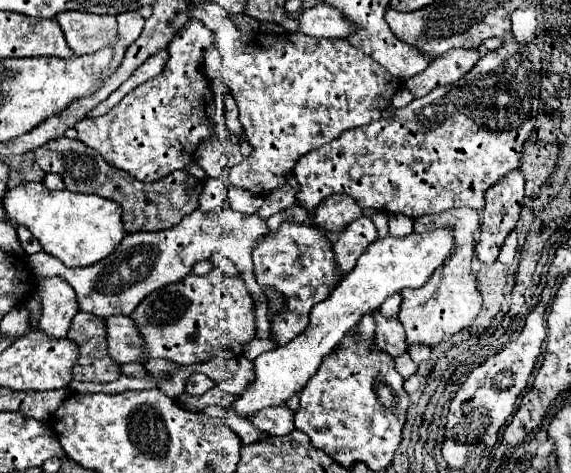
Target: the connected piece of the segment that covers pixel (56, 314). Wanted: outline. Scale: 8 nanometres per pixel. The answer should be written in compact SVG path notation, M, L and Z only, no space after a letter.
M43 278L37 286L39 296L43 300L43 314L39 320L39 328L49 336L65 336L71 324L71 318L79 310L75 290L61 278Z

